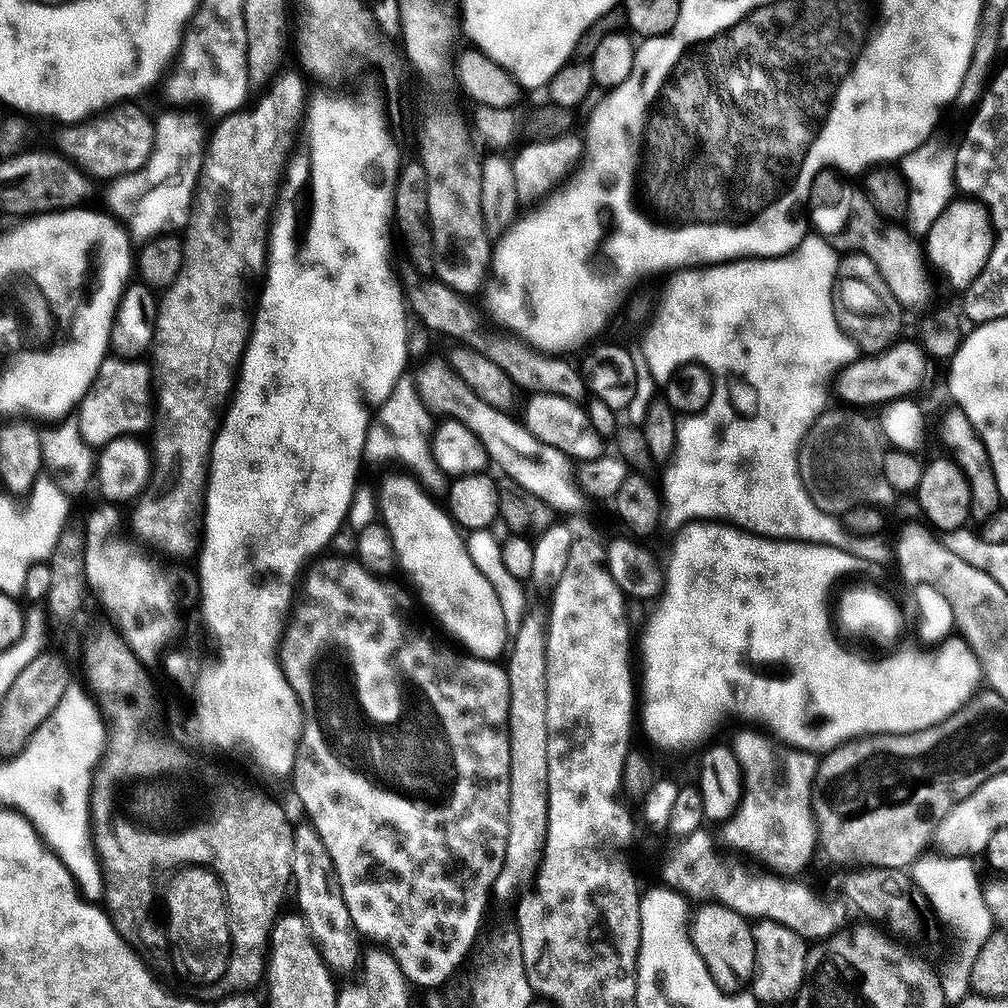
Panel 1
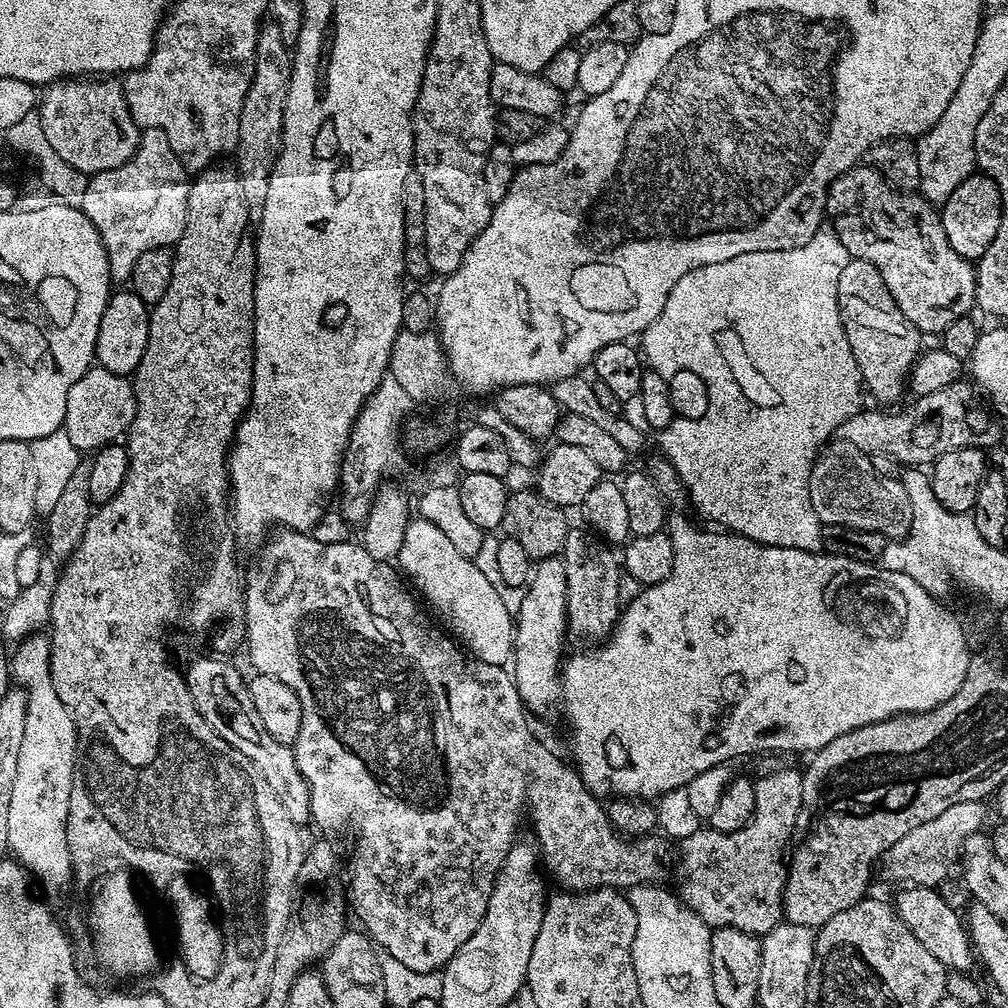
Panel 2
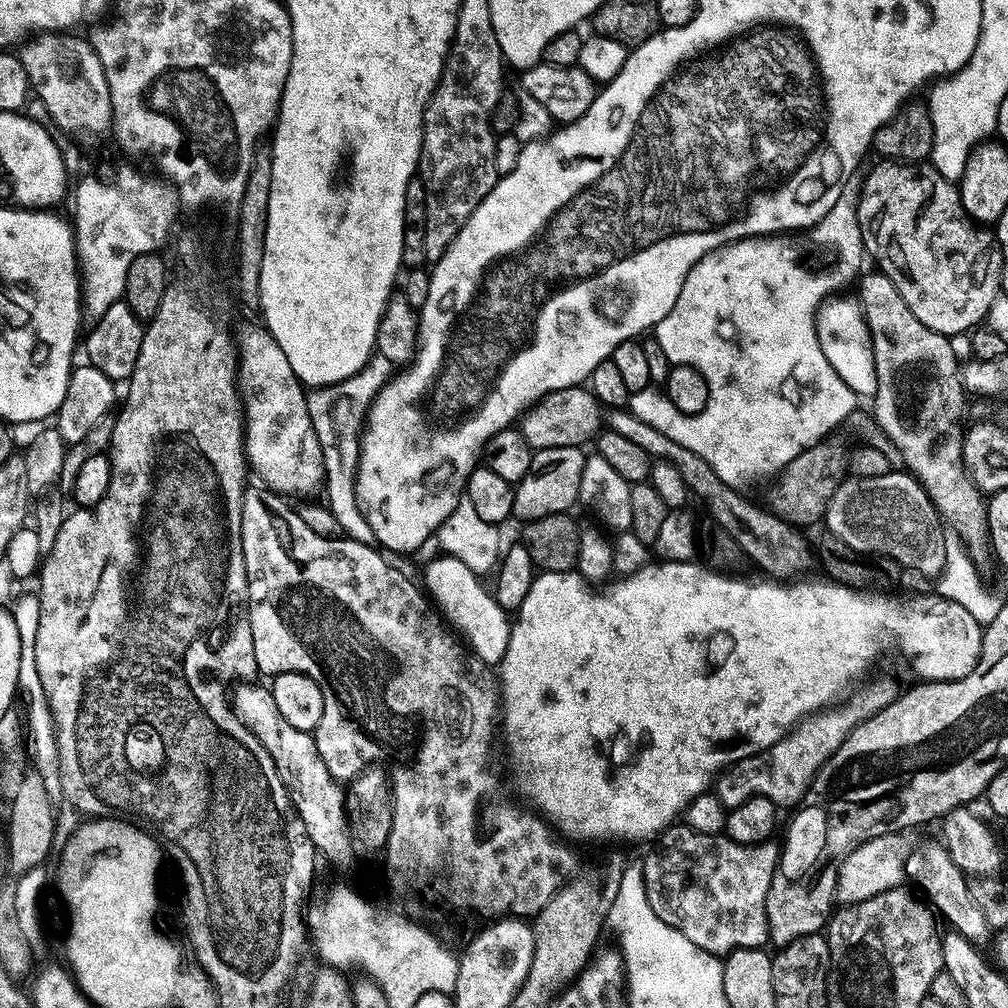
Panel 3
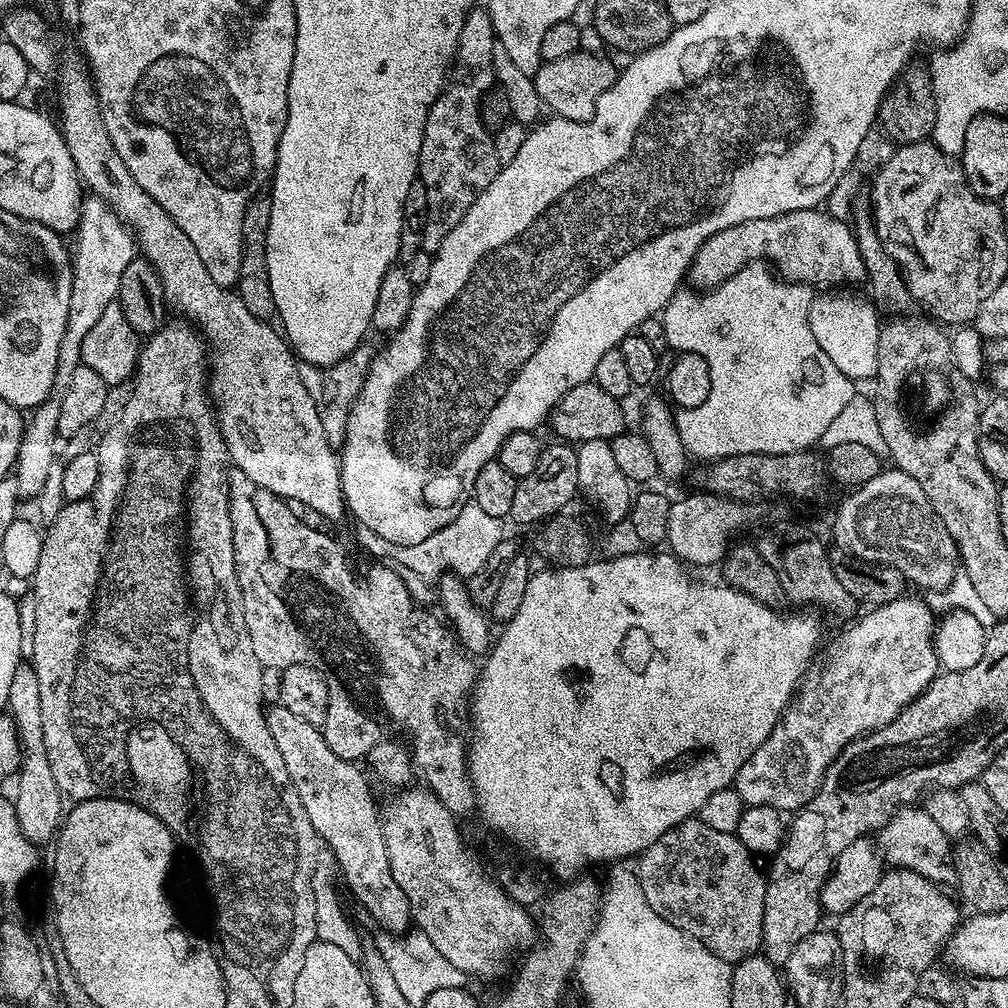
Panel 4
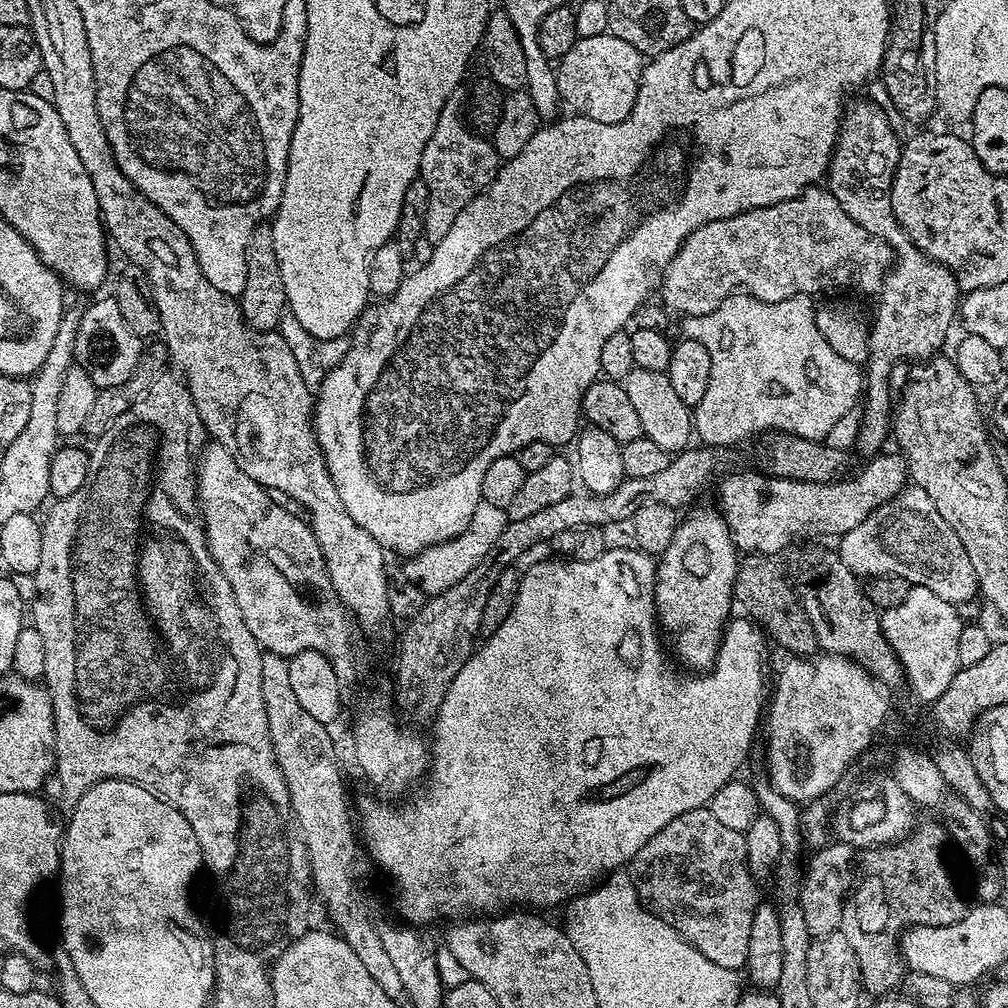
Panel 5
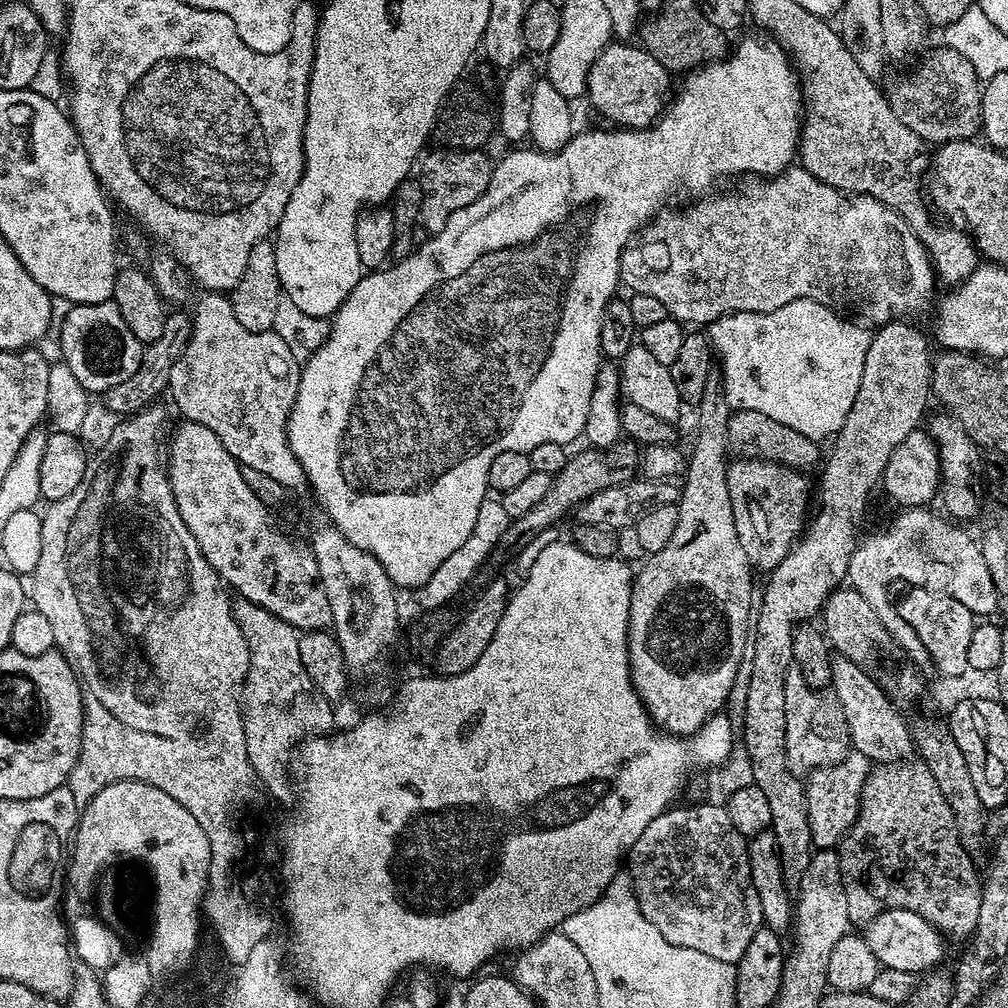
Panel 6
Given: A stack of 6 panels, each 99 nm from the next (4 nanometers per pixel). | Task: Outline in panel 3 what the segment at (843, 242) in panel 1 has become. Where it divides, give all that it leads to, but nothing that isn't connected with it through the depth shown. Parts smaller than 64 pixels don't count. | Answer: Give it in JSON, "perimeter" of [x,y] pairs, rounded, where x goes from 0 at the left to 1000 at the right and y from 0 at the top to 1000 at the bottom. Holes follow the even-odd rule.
{"perimeter":[[[877,159],[876,161],[869,162],[873,163],[867,164],[862,169],[861,176],[857,179],[857,184],[852,184],[851,197],[848,205],[858,251],[863,255],[863,258],[869,261],[866,263],[868,263],[873,271],[879,276],[883,276],[883,280],[887,280],[891,292],[895,292],[895,300],[899,300],[899,304],[903,304],[903,312],[907,312],[907,315],[911,315],[911,319],[915,319],[915,323],[919,323],[923,327],[927,327],[931,331],[941,335],[948,335],[951,329],[956,329],[956,331],[963,330],[964,326],[969,324],[979,314],[982,304],[994,290],[992,285],[992,252],[986,245],[985,231],[967,224],[960,217],[952,199],[951,186],[945,180],[932,175],[928,167],[924,165],[890,163],[888,159]]]}

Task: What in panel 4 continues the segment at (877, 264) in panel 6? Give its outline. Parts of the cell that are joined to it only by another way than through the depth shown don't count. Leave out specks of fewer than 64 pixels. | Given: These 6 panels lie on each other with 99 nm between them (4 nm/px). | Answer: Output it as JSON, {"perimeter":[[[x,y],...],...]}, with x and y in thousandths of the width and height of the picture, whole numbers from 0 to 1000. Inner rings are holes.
{"perimeter":[[[805,206],[804,208],[790,208],[784,212],[776,212],[768,216],[754,216],[748,220],[736,220],[732,224],[726,224],[724,228],[709,230],[692,248],[692,252],[687,258],[687,263],[683,265],[682,281],[687,281],[684,283],[690,288],[705,288],[747,260],[761,260],[777,277],[787,282],[837,284],[833,282],[849,282],[852,278],[854,281],[859,274],[857,257],[851,248],[851,240],[846,227],[842,223],[840,226],[837,221],[836,217],[830,216],[820,209]]]}

